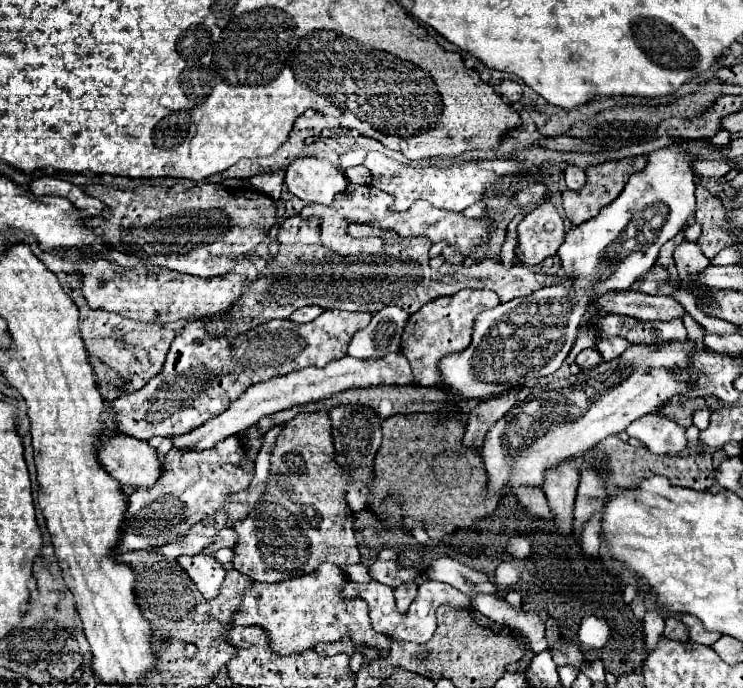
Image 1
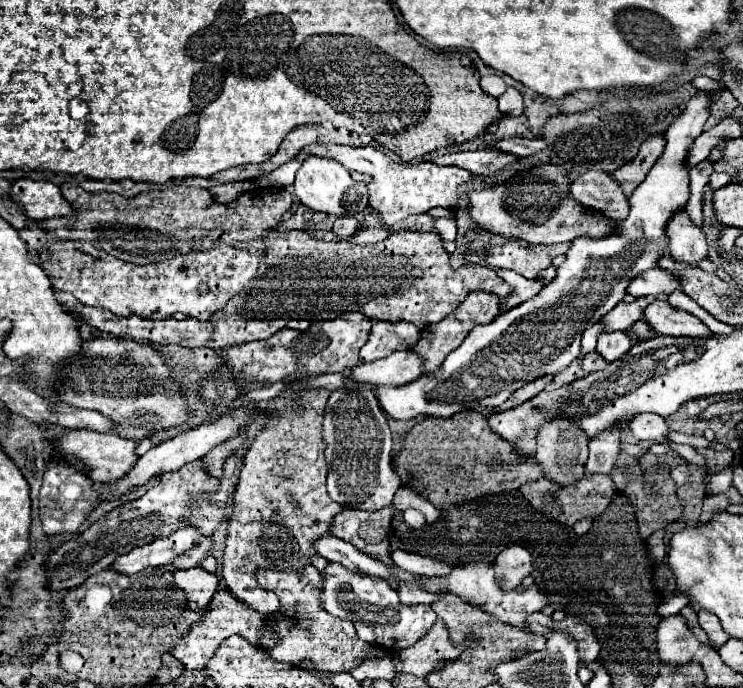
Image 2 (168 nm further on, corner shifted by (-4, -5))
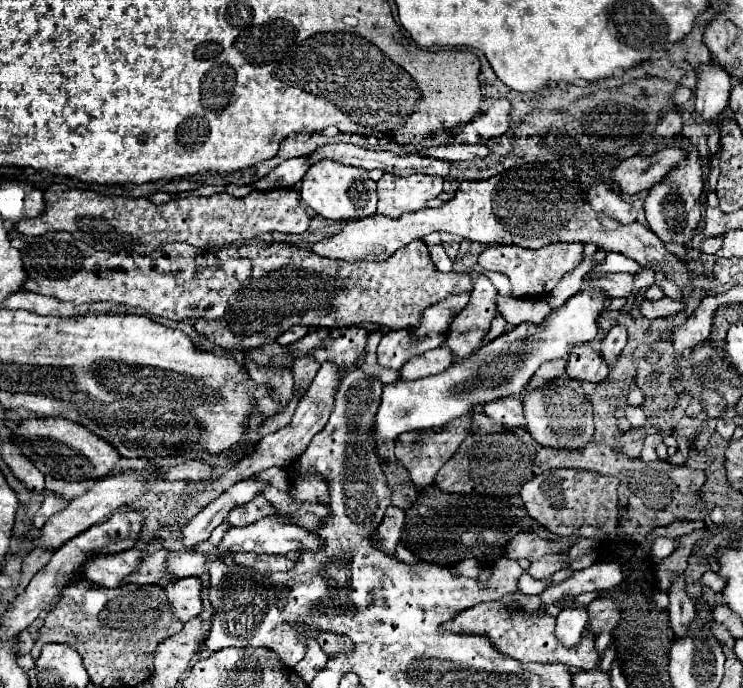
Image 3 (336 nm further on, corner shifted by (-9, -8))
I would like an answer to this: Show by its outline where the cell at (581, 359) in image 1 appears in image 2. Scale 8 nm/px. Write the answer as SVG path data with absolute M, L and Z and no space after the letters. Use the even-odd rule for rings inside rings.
M592 351L592 353L586 353L586 355L582 357L580 365L582 365L582 369L584 369L586 373L592 373L592 371L602 371L608 363L606 363L596 351Z

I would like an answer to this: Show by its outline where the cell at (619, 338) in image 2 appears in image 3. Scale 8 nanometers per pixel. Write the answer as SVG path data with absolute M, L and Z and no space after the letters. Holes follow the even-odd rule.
M615 324L607 332L607 336L601 340L601 356L605 358L607 364L615 362L623 354L623 350L627 346L627 340L629 340L627 338L627 330L621 324Z

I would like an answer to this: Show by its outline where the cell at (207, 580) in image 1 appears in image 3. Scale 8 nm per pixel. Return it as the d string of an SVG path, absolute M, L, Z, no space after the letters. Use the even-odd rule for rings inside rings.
M179 578L179 582L169 582L165 590L173 606L173 612L181 622L187 622L203 612L201 578Z

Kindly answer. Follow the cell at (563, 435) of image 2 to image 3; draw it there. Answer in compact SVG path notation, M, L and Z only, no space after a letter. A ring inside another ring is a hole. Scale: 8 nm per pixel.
M561 376L539 390L525 390L521 398L527 430L541 446L551 446L557 450L581 450L593 440L593 408L585 398L579 380Z

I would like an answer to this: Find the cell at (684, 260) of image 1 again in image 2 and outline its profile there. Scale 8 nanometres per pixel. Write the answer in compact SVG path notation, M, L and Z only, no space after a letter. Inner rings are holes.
M680 209L670 217L670 221L666 223L666 235L670 255L680 263L684 261L698 265L698 261L706 259L708 253L706 237L702 229L690 221L686 209Z

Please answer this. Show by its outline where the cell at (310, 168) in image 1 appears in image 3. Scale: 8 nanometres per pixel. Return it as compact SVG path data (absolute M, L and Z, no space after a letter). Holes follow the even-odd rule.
M321 160L309 168L301 180L301 198L329 220L361 220L377 212L377 184L367 176L367 170L333 160Z

